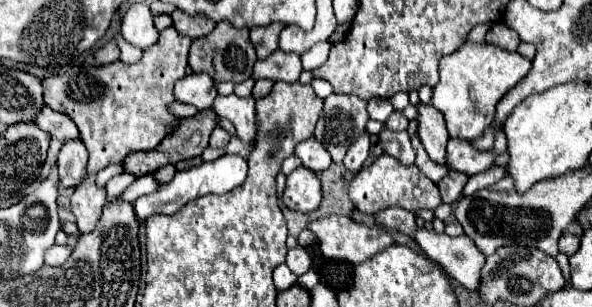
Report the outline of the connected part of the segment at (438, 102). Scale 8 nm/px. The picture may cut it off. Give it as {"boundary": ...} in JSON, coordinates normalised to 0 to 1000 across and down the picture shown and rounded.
{"boundary":[[[785,137],[775,163],[745,189],[742,267],[731,287],[728,345],[735,358],[745,358],[762,450],[779,443],[802,456],[829,404],[836,339],[846,326],[846,313],[853,313],[883,248],[890,248],[894,228],[897,195],[873,169],[860,169],[823,137]]]}

